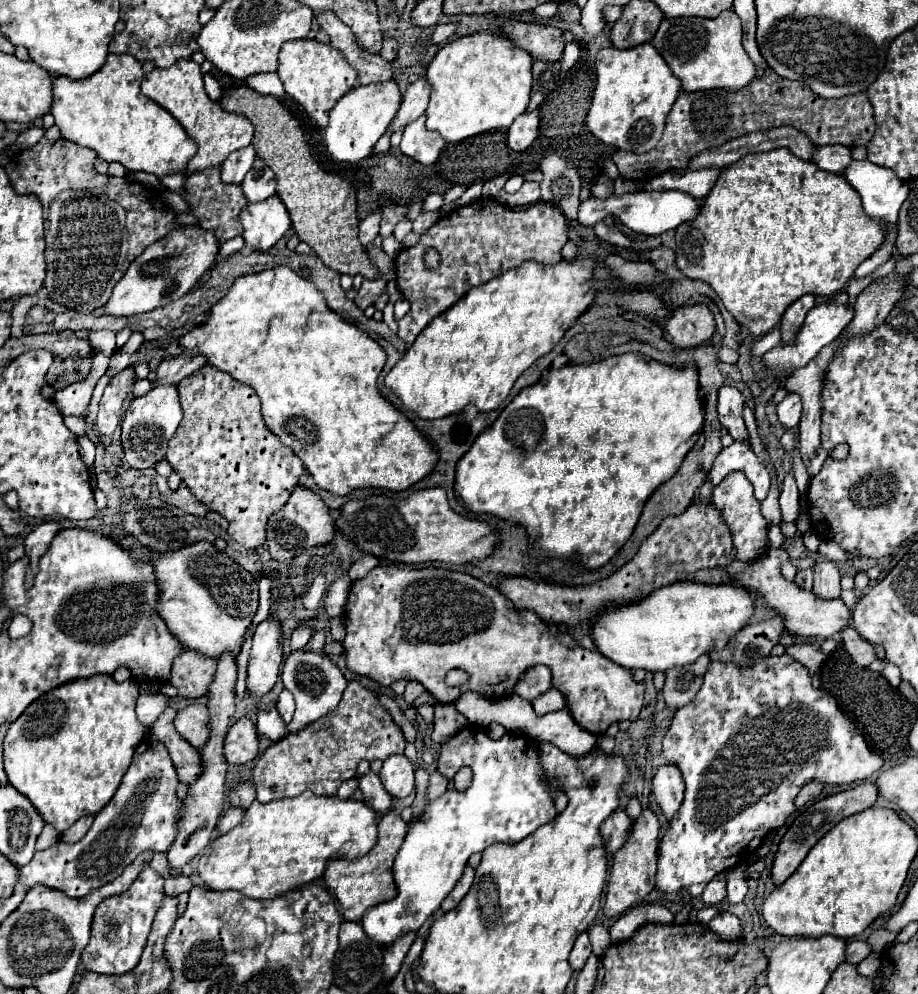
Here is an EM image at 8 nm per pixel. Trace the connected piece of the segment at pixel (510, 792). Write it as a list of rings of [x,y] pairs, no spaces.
[[[472,724],[464,726],[442,744],[440,758],[438,758],[438,772],[444,778],[452,780],[462,766],[472,768],[472,784],[464,792],[446,790],[440,798],[428,802],[422,816],[410,824],[406,840],[394,862],[394,880],[398,886],[398,896],[390,902],[368,908],[362,916],[364,932],[378,944],[390,944],[392,940],[396,940],[398,936],[404,936],[406,932],[412,932],[412,930],[416,932],[426,922],[426,918],[430,918],[440,908],[442,900],[452,892],[452,888],[456,886],[456,882],[460,880],[466,868],[468,858],[474,852],[482,852],[496,842],[516,844],[524,840],[528,834],[532,834],[534,830],[538,830],[540,826],[552,822],[558,814],[554,808],[554,792],[564,792],[564,784],[560,784],[560,780],[552,778],[542,768],[540,748],[532,738],[506,732],[502,738],[494,740],[490,738],[486,728],[472,726]]]

